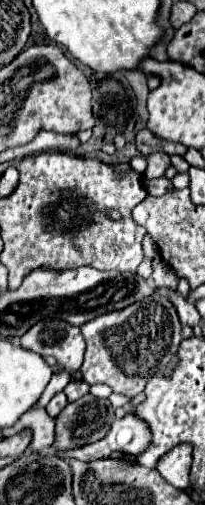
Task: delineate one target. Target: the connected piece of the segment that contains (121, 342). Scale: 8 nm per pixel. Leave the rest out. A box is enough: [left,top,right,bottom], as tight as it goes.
[80,293,182,397]

